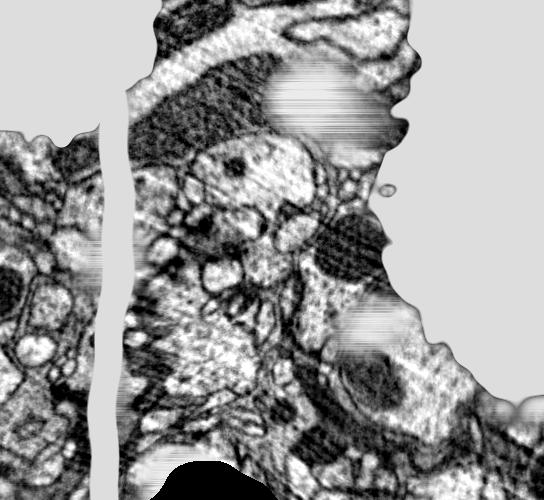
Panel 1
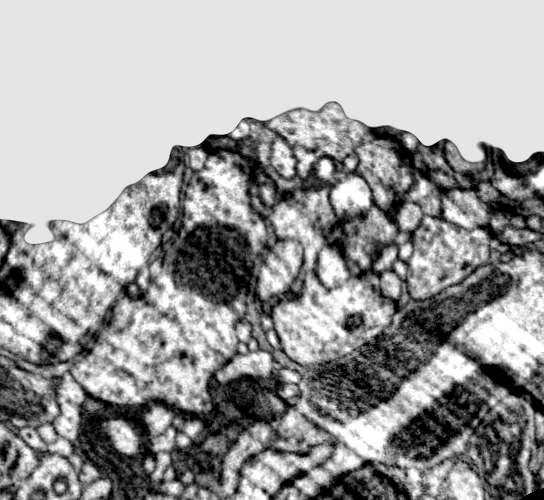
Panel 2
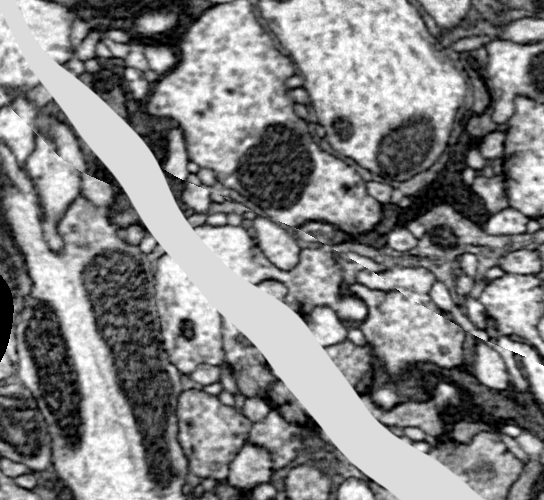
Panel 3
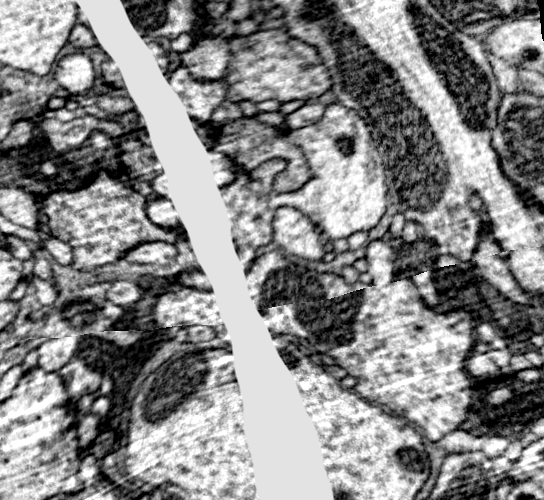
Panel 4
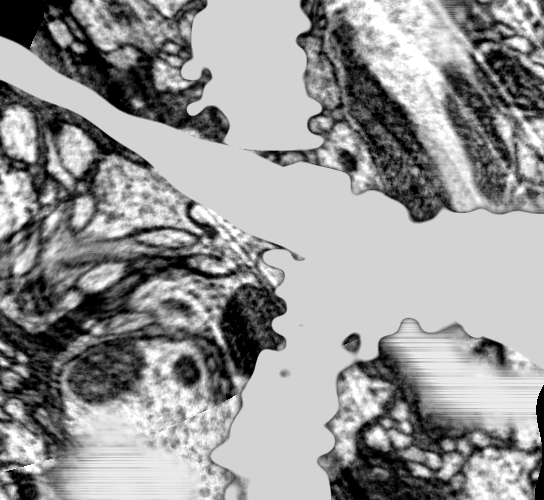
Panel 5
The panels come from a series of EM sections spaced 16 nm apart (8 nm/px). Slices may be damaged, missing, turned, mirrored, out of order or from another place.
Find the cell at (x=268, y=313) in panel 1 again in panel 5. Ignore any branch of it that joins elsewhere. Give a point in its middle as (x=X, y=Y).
(x=175, y=238)

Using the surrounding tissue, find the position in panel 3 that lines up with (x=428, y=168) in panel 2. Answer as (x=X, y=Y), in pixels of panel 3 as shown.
(x=298, y=442)

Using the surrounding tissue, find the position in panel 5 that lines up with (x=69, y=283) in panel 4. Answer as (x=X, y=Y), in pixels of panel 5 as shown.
(x=52, y=258)

